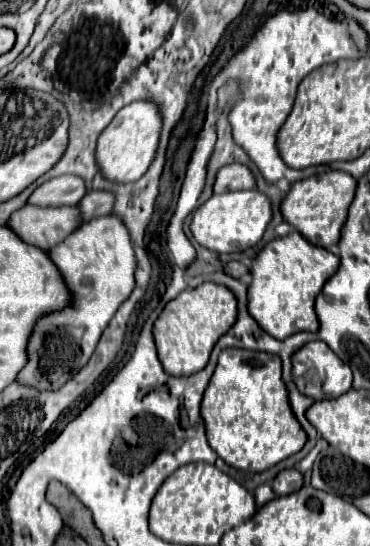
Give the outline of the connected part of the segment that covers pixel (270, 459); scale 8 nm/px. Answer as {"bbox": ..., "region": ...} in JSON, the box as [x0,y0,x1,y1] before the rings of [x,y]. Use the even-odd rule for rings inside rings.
{"bbox":[202,348,308,472],"region":[[[226,348],[204,392],[202,416],[210,448],[230,466],[246,472],[264,472],[300,452],[308,440],[292,414],[282,380],[282,362],[276,354]]]}

